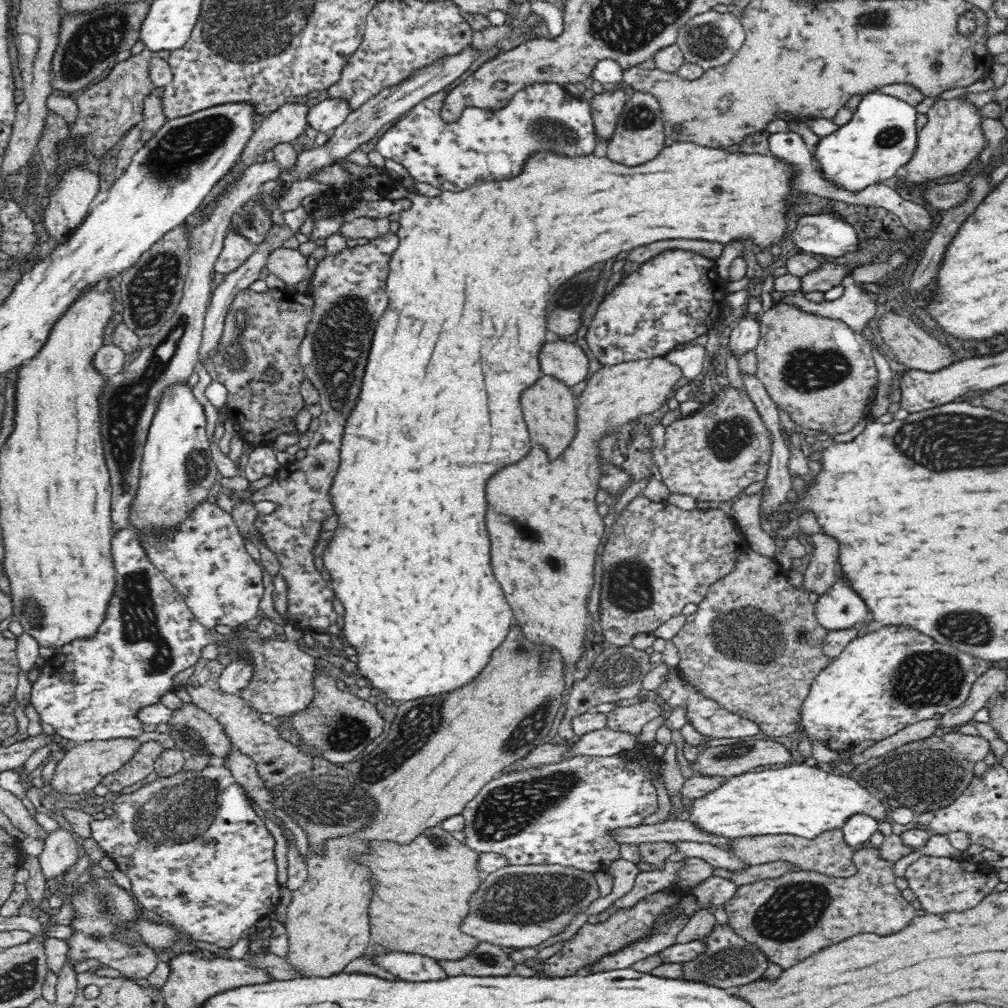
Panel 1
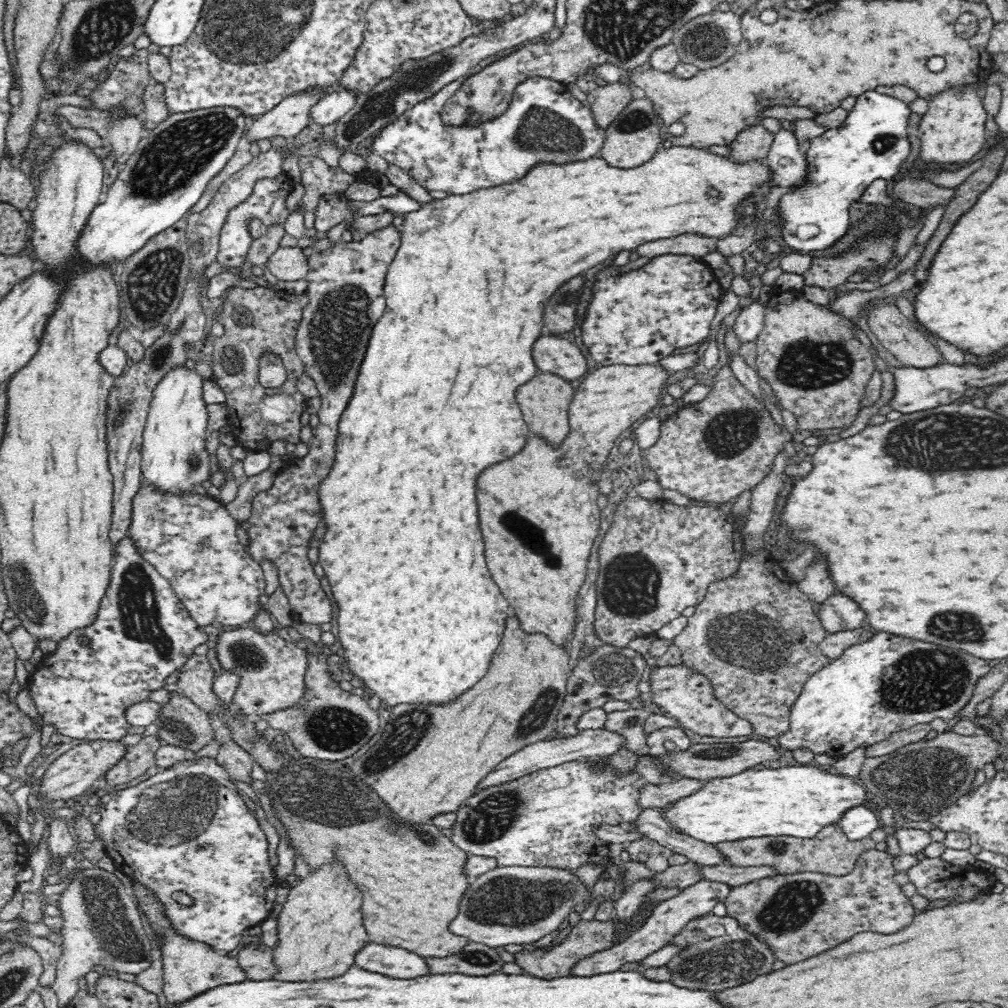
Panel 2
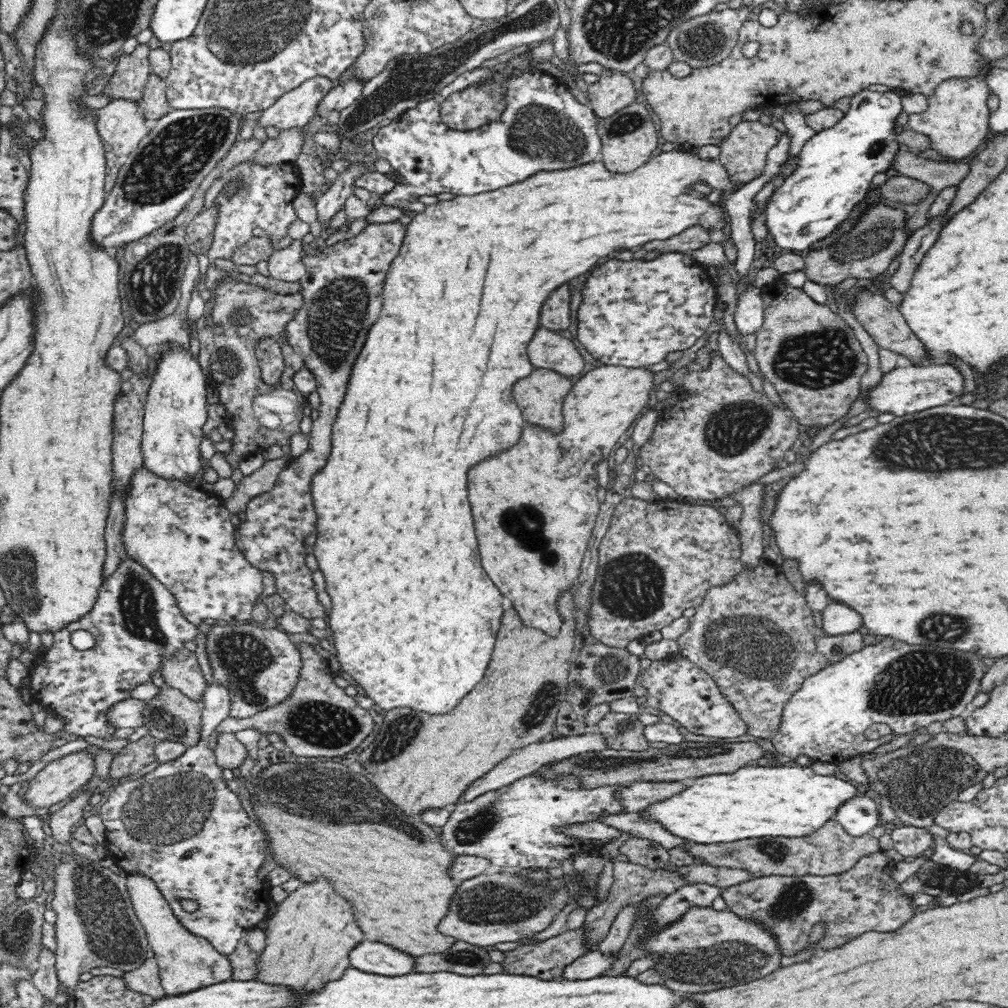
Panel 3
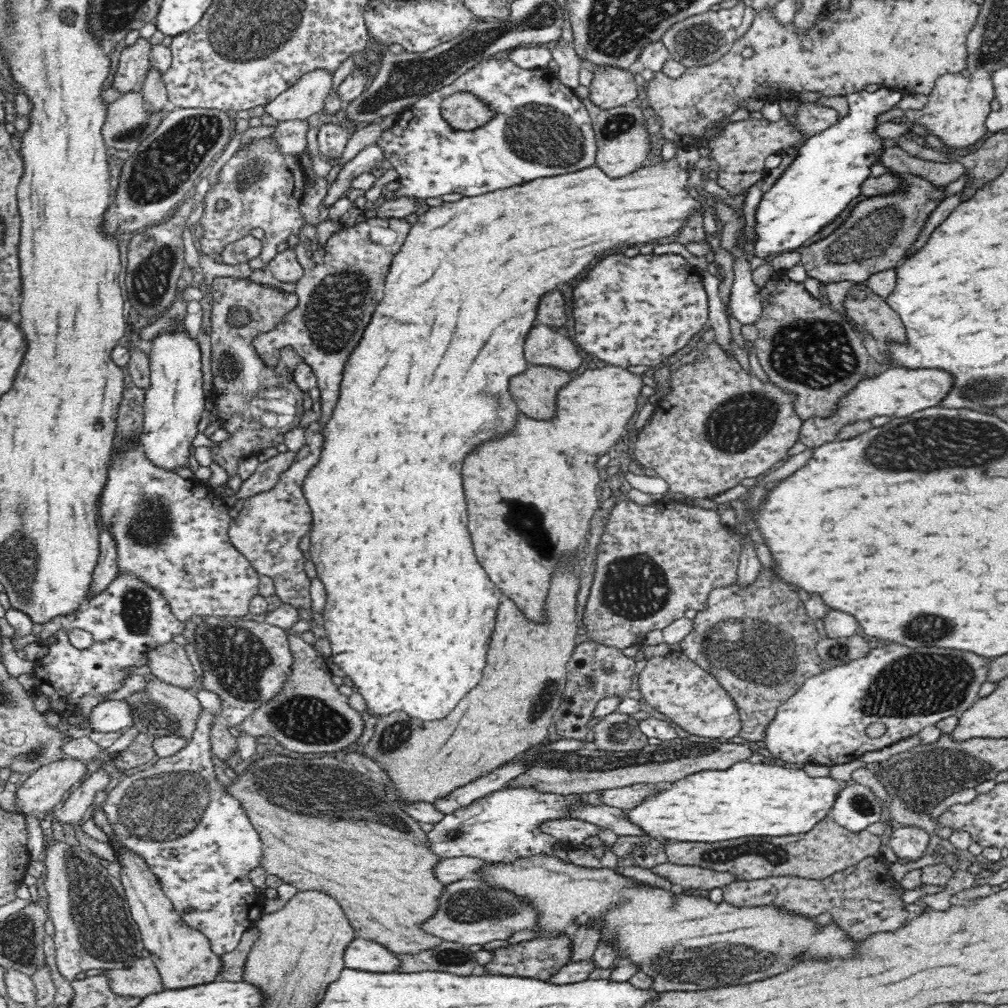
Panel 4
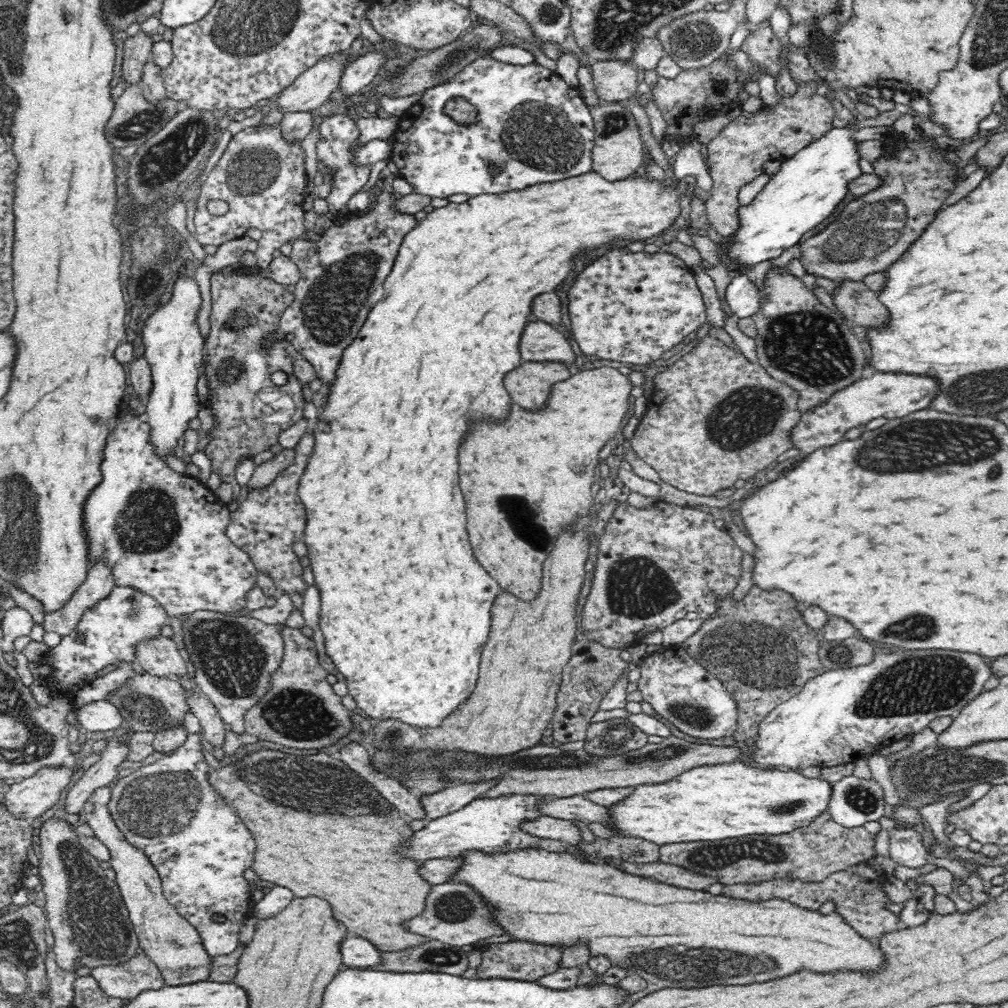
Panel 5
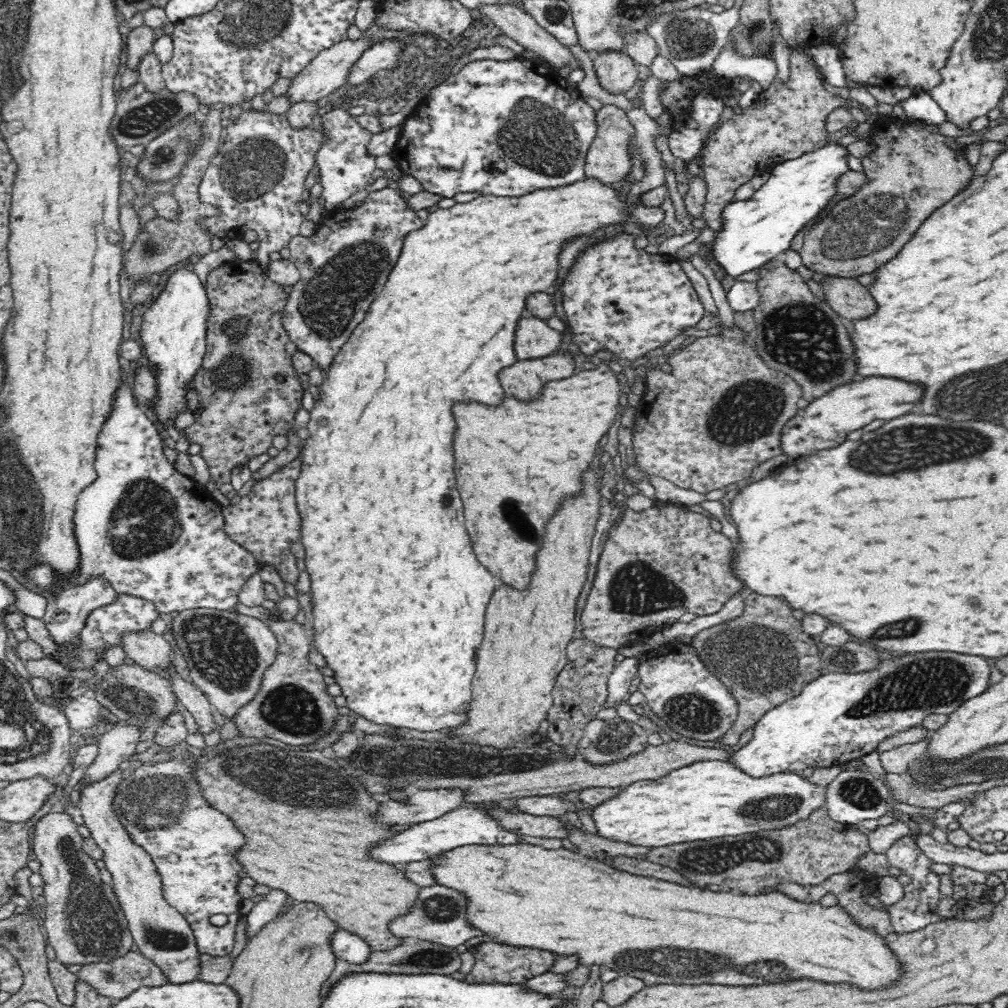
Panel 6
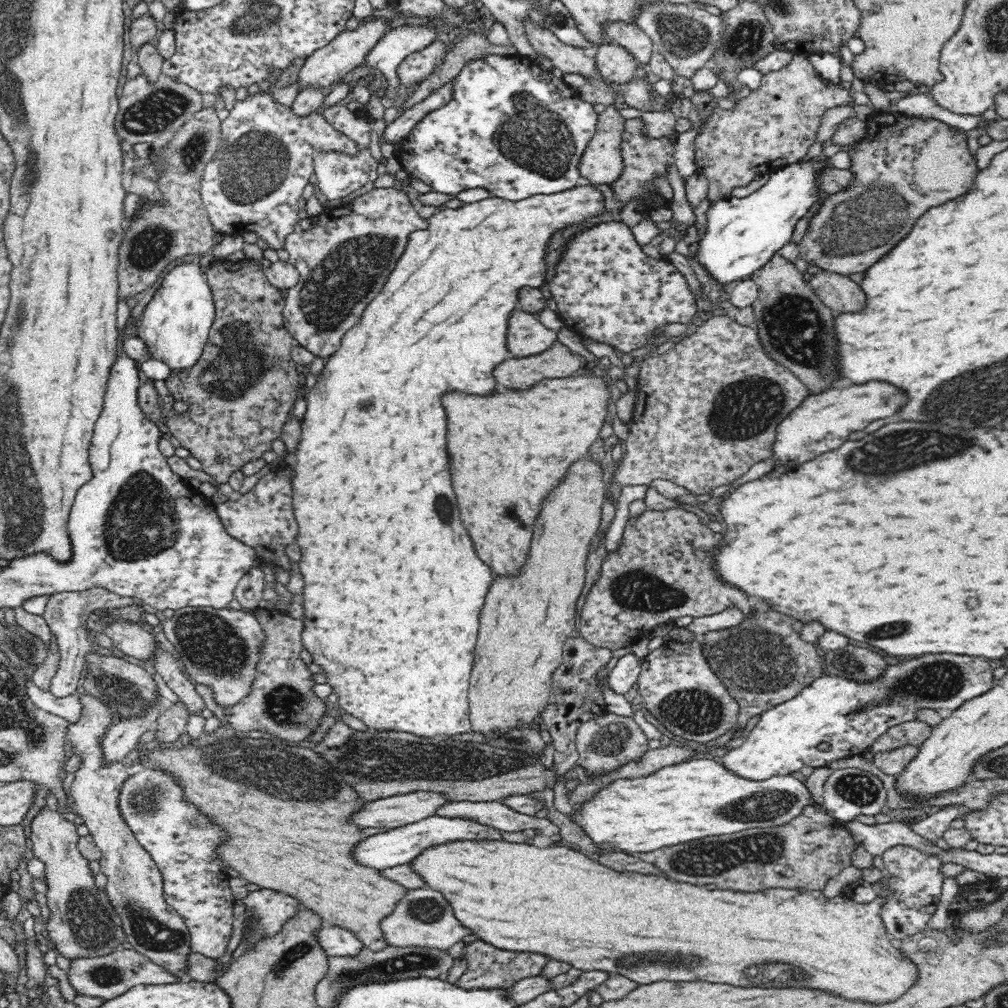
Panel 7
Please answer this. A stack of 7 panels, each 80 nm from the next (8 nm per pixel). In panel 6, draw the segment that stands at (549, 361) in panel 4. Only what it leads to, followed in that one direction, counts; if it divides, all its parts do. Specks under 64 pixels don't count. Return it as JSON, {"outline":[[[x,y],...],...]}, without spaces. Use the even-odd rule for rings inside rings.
{"outline":[[[520,318],[514,330],[514,353],[519,360],[544,358],[564,347],[563,333],[538,318]]]}

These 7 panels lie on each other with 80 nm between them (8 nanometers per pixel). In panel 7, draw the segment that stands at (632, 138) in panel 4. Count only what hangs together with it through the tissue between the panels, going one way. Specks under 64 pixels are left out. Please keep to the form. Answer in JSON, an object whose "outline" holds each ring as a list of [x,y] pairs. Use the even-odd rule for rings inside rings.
{"outline":[[[607,105],[606,110],[598,115],[596,132],[578,162],[580,176],[587,178],[592,185],[608,185],[622,174],[620,142],[624,120],[617,105]]]}

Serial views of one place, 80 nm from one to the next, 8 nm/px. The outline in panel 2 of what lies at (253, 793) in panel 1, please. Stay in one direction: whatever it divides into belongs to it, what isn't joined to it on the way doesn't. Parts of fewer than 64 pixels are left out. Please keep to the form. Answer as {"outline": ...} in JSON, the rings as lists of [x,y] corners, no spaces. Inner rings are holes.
{"outline":[[[228,737],[222,744],[222,749],[216,756],[217,763],[228,772],[232,778],[242,782],[250,782],[253,756],[244,750],[236,741]]]}

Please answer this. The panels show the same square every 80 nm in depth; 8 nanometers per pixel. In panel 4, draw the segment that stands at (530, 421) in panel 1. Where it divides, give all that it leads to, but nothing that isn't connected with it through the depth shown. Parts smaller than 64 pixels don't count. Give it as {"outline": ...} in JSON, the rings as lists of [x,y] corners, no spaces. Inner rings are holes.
{"outline":[[[530,366],[520,376],[514,376],[510,384],[510,394],[526,416],[548,420],[556,414],[558,390],[570,380],[568,371],[561,368]]]}

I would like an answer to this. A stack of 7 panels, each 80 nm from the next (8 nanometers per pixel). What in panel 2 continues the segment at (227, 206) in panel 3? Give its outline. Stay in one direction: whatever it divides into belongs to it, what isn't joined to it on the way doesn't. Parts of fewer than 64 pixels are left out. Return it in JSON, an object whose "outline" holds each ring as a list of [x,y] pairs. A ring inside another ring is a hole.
{"outline":[[[280,172],[274,178],[258,178],[253,187],[252,195],[241,204],[229,211],[228,217],[220,233],[218,233],[219,250],[217,261],[226,267],[240,267],[247,256],[250,246],[249,224],[260,220],[266,227],[286,223],[292,212],[287,207],[287,198],[293,190],[295,180],[285,172]]]}

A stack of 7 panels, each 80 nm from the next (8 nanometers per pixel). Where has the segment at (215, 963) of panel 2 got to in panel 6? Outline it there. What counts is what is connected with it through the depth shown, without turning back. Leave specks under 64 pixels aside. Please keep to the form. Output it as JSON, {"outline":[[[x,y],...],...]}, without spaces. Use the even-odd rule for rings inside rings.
{"outline":[[[124,767],[112,770],[108,776],[92,780],[92,782],[79,782],[80,788],[79,804],[77,807],[82,813],[85,826],[90,831],[91,837],[96,844],[102,848],[104,868],[110,872],[112,876],[112,892],[118,899],[120,910],[124,913],[124,918],[128,921],[128,929],[132,933],[134,945],[138,947],[138,952],[142,953],[146,958],[157,964],[168,977],[172,984],[184,984],[186,982],[195,981],[200,974],[200,961],[198,961],[198,948],[194,938],[194,933],[188,924],[188,921],[167,903],[163,897],[163,884],[161,876],[157,871],[156,865],[152,857],[140,845],[132,842],[132,837],[124,828],[124,825],[118,820],[116,811],[114,811],[114,800],[116,798],[118,785],[124,780]]]}

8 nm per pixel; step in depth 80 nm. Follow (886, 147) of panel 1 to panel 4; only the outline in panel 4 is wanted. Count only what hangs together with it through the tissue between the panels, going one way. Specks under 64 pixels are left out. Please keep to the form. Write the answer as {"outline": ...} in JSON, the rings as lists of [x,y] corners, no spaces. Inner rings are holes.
{"outline":[[[880,87],[878,90],[874,92],[853,92],[852,94],[846,95],[846,100],[849,103],[849,113],[846,117],[838,120],[838,122],[834,123],[830,128],[823,130],[820,134],[816,134],[816,136],[812,136],[809,138],[798,150],[796,157],[794,160],[787,166],[784,172],[780,175],[780,177],[774,182],[772,188],[768,190],[768,192],[764,193],[758,206],[756,207],[756,225],[752,227],[752,239],[746,240],[752,242],[752,246],[754,247],[753,253],[754,257],[758,257],[759,259],[766,259],[770,255],[777,255],[779,253],[784,253],[785,251],[797,251],[802,246],[807,245],[811,242],[816,232],[821,232],[824,228],[824,225],[831,224],[839,215],[842,216],[846,212],[848,212],[849,208],[853,205],[855,199],[860,196],[860,186],[864,183],[864,180],[870,176],[870,166],[872,164],[876,164],[879,162],[880,156],[884,152],[884,146],[880,144],[880,138],[876,135],[876,125],[878,122],[876,121],[876,116],[878,114],[882,114],[882,112],[886,112],[886,110],[890,110],[892,106],[896,106],[900,99],[903,97],[903,92],[898,91],[897,89],[889,89],[888,87]]]}

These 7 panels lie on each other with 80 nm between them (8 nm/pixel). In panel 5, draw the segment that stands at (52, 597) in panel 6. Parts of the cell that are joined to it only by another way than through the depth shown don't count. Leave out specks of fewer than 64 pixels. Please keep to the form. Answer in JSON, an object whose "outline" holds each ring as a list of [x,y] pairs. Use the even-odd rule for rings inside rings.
{"outline":[[[98,561],[86,572],[84,582],[72,592],[72,596],[68,596],[68,602],[45,614],[45,632],[56,632],[61,637],[74,634],[85,612],[101,600],[107,599],[114,587],[110,569],[102,561]]]}

